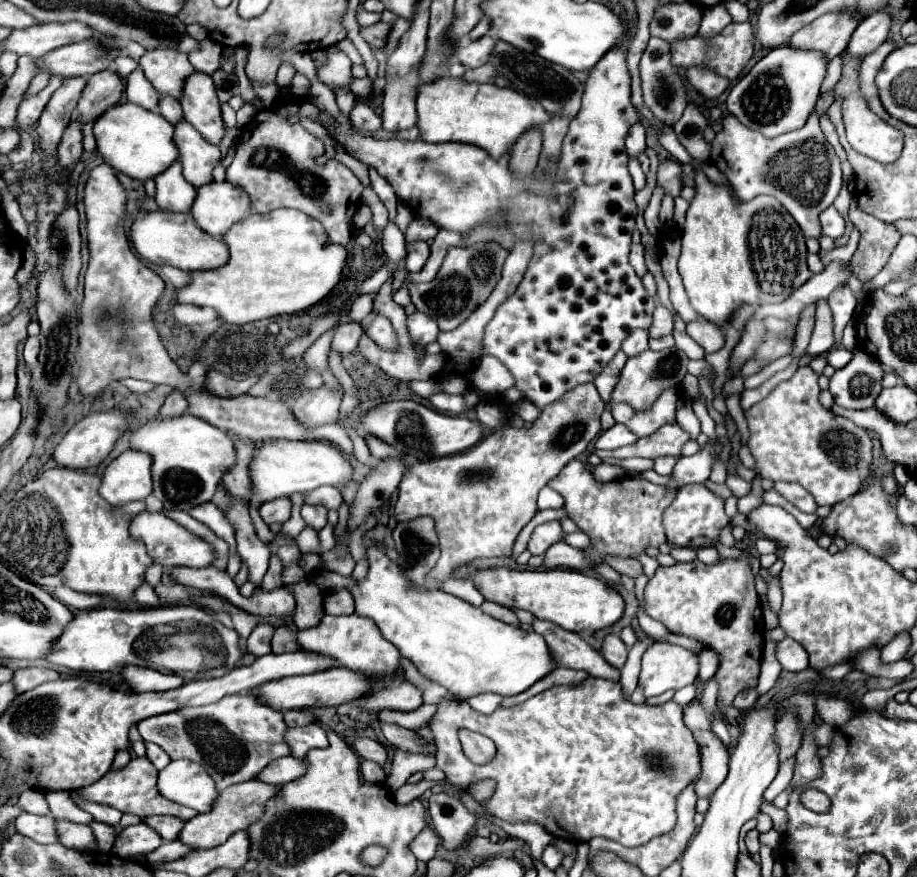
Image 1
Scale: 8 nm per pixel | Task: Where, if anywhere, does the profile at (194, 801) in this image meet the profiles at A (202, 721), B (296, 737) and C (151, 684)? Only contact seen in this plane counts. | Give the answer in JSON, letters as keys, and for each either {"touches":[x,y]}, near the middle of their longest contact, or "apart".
{"A":{"touches":[202,767]},"B":"apart","C":"apart"}

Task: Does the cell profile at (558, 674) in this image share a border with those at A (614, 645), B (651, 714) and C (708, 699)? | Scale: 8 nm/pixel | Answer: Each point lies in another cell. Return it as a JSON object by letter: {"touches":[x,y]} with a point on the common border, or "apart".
{"A":"apart","B":{"touches":[545,691]},"C":"apart"}

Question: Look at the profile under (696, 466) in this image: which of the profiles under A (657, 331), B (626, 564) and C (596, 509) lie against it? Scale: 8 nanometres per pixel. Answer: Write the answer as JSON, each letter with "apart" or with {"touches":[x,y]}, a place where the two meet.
{"A":"apart","B":"apart","C":{"touches":[668,489]}}

